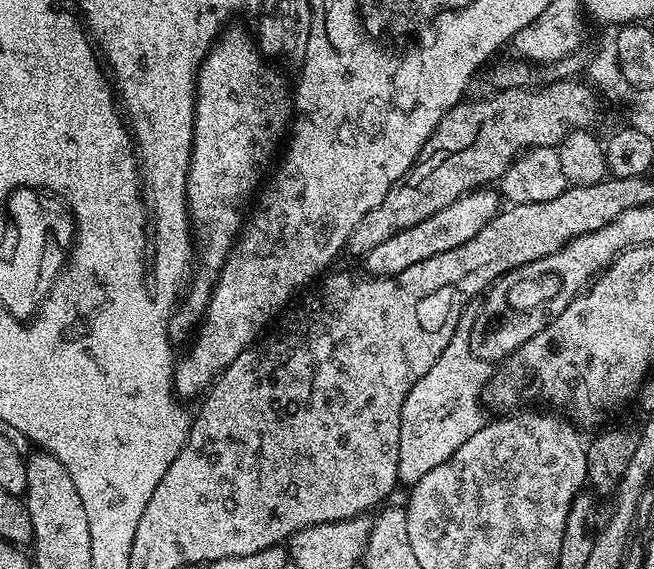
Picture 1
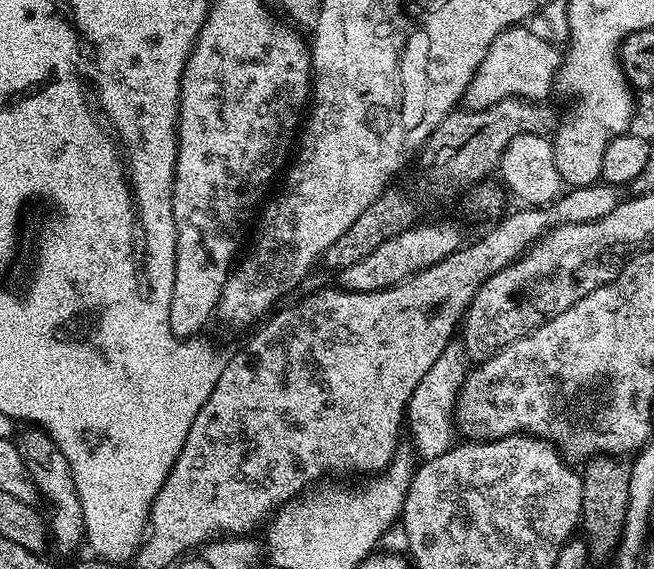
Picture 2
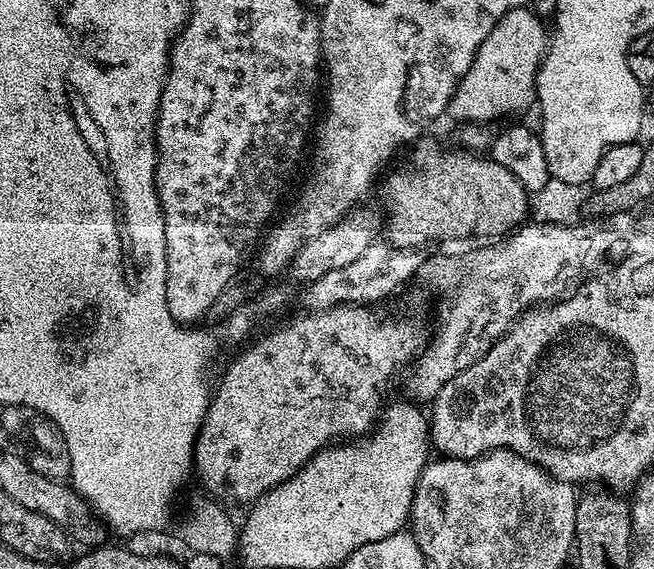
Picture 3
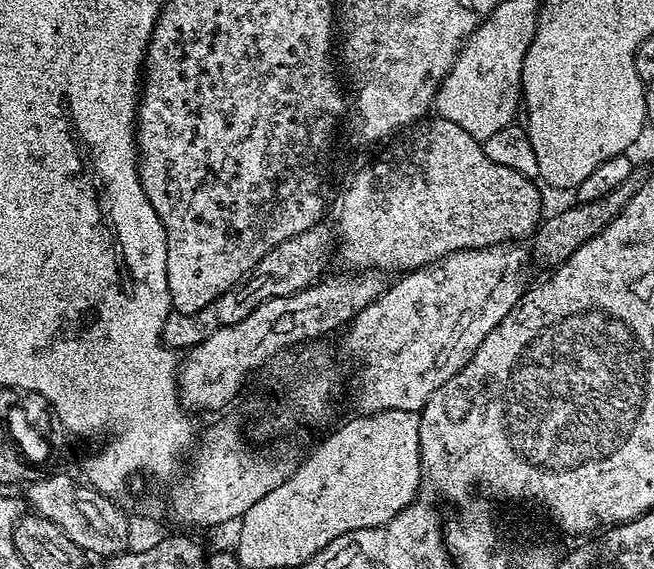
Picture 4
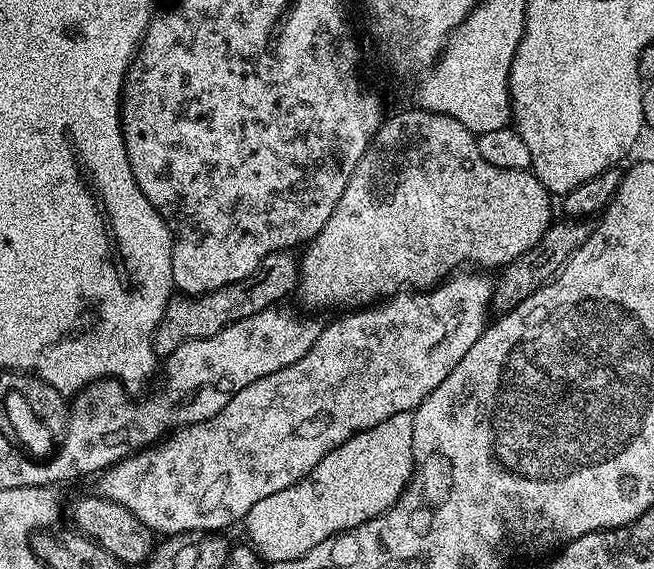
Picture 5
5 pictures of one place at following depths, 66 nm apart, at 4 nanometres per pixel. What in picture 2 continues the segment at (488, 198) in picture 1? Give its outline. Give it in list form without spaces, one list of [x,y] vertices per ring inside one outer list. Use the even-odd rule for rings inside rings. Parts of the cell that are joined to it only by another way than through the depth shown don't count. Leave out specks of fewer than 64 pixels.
[[[440,220],[437,224],[424,223],[417,223],[402,234],[382,242],[382,246],[378,246],[378,250],[370,250],[370,254],[366,254],[362,262],[354,262],[354,266],[339,269],[339,287],[345,288],[347,292],[373,292],[393,288],[394,285],[407,280],[413,272],[420,272],[442,262],[442,258],[454,254],[462,247],[458,225],[451,224],[448,220]]]

